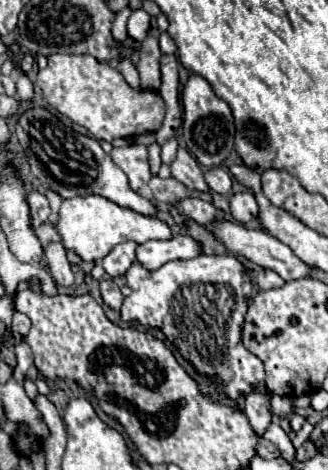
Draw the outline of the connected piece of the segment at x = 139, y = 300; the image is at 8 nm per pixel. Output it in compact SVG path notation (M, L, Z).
M201 254L191 260L171 260L157 270L147 270L139 262L133 262L125 278L127 278L127 286L133 292L131 296L125 298L121 306L121 320L137 322L145 328L163 330L165 336L183 354L183 358L187 358L197 372L213 376L217 384L223 386L223 392L231 398L237 398L239 394L247 394L253 382L257 382L259 386L265 386L263 384L265 380L263 362L257 356L253 356L249 350L245 350L241 342L241 326L245 320L247 300L251 296L251 278L235 256Z

